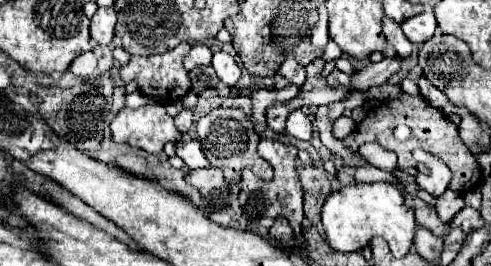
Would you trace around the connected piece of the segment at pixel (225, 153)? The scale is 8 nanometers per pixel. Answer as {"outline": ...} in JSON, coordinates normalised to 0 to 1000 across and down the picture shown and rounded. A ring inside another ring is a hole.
{"outline":[[[446,402],[446,410],[426,417],[422,432],[413,432],[401,455],[401,508],[405,508],[418,590],[426,598],[426,613],[434,628],[454,643],[458,680],[483,688],[491,673],[491,643],[499,628],[507,628],[532,673],[552,673],[556,665],[556,628],[548,620],[548,605],[540,605],[523,575],[527,508],[519,500],[511,447],[491,410],[454,410],[454,402]]]}

